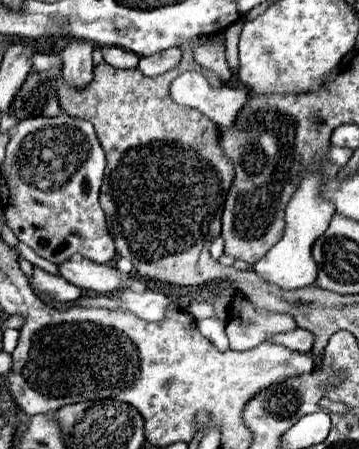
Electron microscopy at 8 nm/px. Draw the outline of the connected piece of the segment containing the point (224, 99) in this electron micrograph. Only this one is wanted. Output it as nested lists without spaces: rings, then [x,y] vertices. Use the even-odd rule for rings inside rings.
[[[185,72],[171,82],[171,98],[191,106],[219,126],[231,126],[249,92],[243,86],[211,86],[201,72]]]

